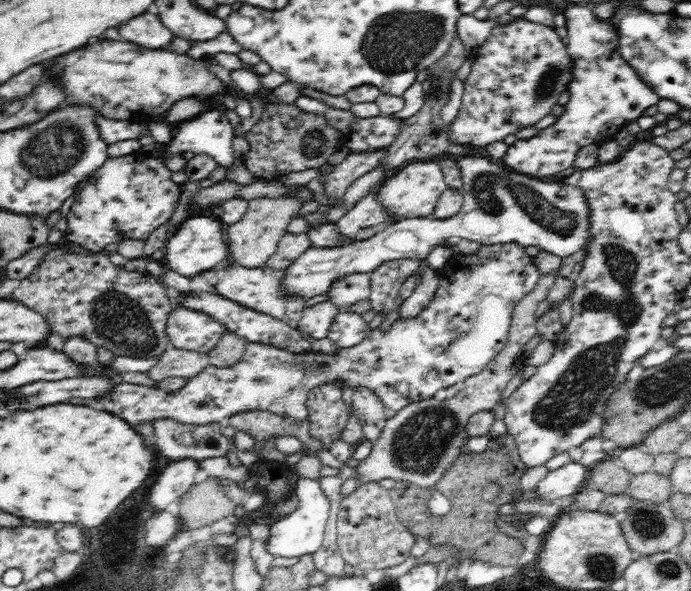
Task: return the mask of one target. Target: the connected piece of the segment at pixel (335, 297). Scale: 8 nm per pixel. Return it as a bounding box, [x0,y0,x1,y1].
[326,273,372,308]

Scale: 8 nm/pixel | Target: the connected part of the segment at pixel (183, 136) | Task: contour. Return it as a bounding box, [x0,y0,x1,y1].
[165,110,236,170]

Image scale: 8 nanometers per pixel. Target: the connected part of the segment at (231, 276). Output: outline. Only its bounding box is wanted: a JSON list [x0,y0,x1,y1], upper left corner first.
[190,263,339,355]

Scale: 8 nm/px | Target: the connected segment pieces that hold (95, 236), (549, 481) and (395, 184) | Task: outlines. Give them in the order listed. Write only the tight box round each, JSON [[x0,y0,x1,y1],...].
[[64,151,178,253],[535,462,588,503],[375,160,448,223]]

